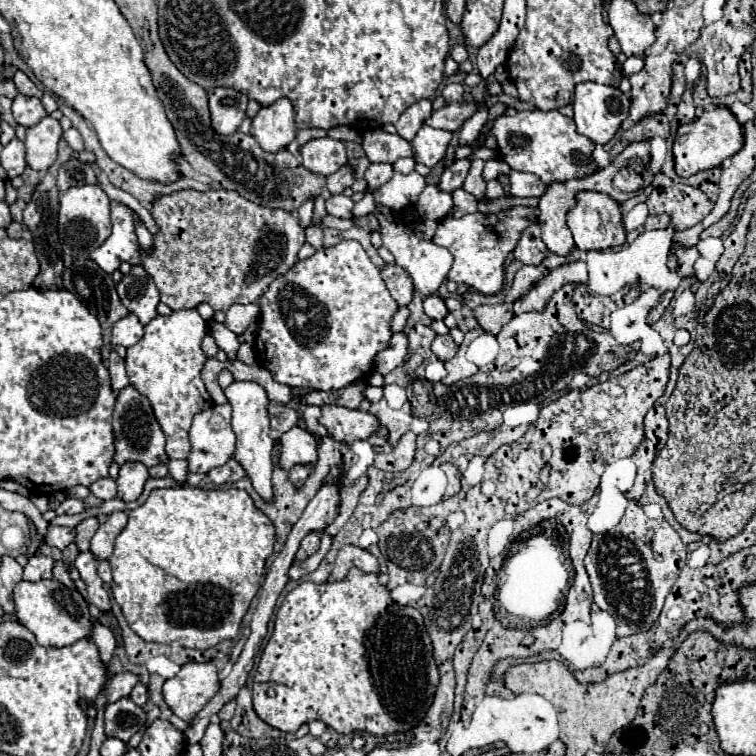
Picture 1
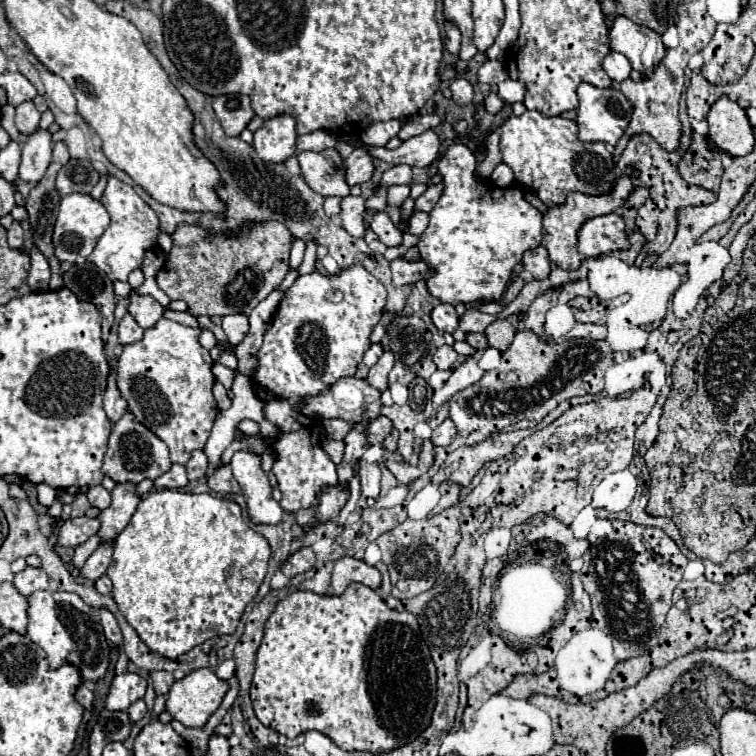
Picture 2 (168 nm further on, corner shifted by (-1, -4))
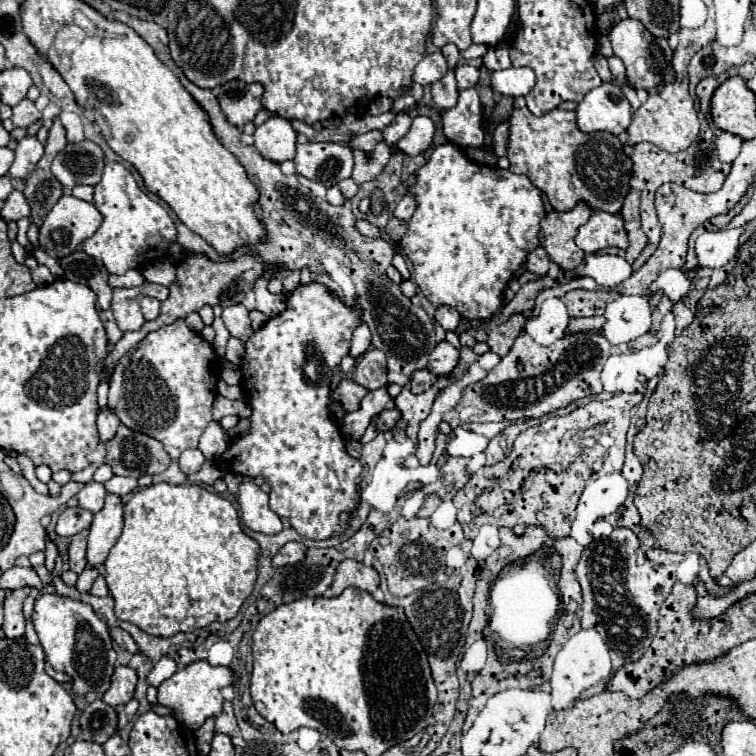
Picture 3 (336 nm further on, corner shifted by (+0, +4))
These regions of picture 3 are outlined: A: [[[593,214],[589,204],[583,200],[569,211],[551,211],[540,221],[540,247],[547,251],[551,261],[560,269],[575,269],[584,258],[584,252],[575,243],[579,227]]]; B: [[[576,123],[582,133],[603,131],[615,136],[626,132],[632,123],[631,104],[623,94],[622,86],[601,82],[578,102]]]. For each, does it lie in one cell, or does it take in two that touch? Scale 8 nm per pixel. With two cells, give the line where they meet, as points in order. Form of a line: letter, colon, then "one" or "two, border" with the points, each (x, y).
A: one
B: one

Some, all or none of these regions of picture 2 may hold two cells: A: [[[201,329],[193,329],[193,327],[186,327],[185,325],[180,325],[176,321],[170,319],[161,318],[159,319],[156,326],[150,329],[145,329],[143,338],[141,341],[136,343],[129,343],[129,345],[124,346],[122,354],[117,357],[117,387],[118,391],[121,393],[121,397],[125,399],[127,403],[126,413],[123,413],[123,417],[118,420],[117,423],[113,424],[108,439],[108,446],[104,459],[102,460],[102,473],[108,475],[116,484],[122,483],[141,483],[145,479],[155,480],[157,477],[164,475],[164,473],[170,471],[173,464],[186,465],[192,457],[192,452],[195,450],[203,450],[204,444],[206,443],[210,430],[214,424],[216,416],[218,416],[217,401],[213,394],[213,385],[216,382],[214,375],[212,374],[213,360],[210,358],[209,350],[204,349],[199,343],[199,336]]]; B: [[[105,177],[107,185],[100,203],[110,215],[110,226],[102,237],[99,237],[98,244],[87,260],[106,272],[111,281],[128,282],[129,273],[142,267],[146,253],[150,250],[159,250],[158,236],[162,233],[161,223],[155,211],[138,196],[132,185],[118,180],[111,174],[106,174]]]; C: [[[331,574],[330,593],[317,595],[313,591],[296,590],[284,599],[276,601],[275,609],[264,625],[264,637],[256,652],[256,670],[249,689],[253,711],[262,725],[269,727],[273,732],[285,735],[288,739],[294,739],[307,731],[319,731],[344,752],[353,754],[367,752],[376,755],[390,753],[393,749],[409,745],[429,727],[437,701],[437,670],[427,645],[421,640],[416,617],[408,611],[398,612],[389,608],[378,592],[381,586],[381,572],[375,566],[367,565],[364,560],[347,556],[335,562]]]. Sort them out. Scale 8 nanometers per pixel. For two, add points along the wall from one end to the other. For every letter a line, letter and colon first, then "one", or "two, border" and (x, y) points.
A: two, border (127, 410), (136, 421), (151, 430), (167, 446), (169, 461), (172, 464)
B: one
C: two, border (377, 591), (365, 584), (352, 582), (340, 594), (330, 593)

